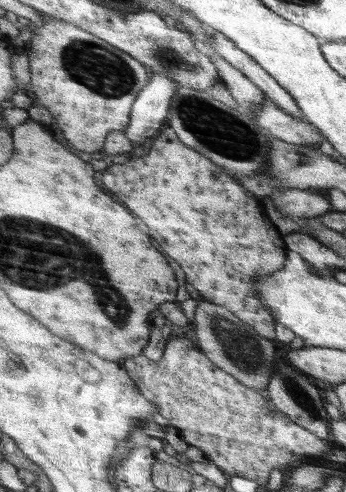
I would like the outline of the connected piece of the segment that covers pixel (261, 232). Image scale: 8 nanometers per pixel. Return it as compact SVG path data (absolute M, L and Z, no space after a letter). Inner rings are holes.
M167 126L154 139L148 155L133 155L127 163L108 167L104 186L146 220L160 248L184 266L188 282L198 288L204 299L229 308L262 336L276 338L278 320L260 298L254 280L284 271L290 251L286 236L276 228L266 210L262 212L262 204L252 198L252 191L230 178L222 166L186 146L174 129ZM226 212L236 214L232 214L232 220L226 220Z

